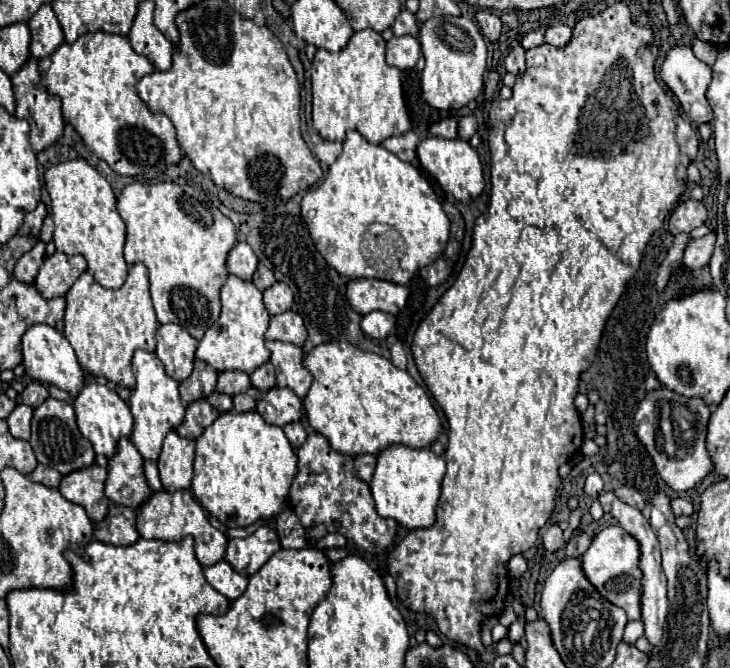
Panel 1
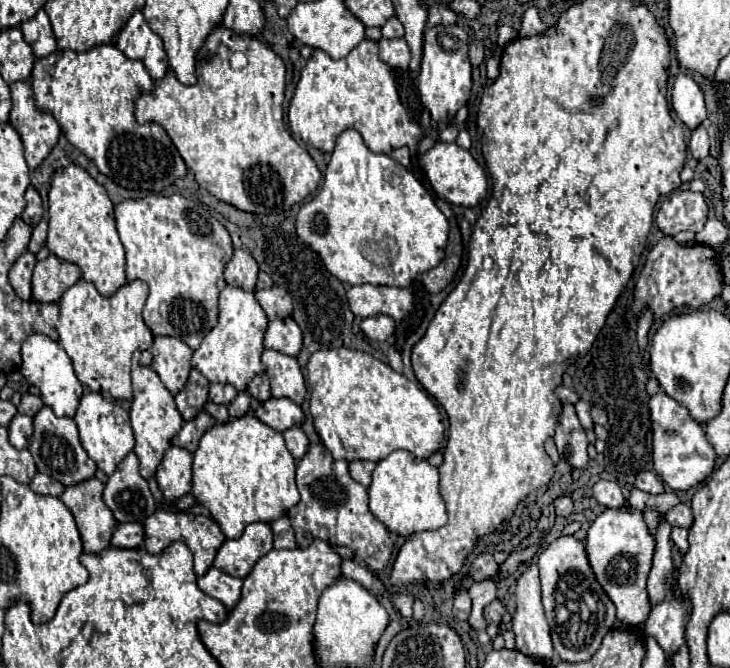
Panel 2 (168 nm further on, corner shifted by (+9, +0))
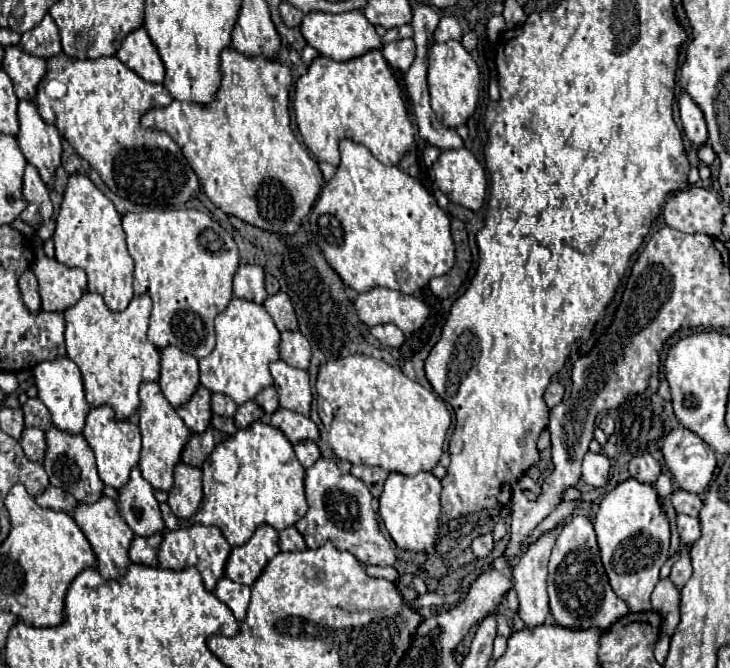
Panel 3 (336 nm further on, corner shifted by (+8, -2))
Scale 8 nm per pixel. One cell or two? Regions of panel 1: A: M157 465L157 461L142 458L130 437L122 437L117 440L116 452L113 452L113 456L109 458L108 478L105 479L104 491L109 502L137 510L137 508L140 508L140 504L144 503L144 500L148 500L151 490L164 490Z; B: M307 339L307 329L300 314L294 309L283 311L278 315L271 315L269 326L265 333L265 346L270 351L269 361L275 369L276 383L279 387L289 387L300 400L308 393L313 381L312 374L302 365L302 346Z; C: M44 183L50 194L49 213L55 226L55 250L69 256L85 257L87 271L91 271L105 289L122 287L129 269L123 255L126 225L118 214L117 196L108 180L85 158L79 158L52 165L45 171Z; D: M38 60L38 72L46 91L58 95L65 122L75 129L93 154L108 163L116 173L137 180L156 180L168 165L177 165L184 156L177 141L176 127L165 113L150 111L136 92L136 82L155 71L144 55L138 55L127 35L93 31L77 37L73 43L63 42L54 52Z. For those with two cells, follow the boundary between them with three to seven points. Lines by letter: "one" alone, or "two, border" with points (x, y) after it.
A: two, border (143, 459), (143, 476), (151, 489)
B: two, border (265, 340), (286, 340), (295, 343), (300, 348)
C: one
D: one

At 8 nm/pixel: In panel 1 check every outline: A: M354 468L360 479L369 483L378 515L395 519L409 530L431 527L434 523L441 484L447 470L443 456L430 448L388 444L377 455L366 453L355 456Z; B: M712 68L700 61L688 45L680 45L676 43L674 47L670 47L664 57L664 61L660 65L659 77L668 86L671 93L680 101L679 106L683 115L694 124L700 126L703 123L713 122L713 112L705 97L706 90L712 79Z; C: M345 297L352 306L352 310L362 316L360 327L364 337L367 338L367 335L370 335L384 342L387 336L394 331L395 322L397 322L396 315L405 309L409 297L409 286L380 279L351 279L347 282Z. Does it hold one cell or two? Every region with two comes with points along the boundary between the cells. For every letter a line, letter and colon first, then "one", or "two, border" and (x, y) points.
A: two, border (377, 455), (375, 469), (369, 482)
B: one
C: two, border (395, 315), (377, 309), (362, 316)

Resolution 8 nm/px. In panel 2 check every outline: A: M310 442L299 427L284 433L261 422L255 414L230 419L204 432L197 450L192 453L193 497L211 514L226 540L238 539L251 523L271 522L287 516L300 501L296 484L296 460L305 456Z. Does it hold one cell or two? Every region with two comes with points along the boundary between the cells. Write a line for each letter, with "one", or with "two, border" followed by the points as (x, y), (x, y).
A: two, border (283, 433), (285, 446), (296, 459)

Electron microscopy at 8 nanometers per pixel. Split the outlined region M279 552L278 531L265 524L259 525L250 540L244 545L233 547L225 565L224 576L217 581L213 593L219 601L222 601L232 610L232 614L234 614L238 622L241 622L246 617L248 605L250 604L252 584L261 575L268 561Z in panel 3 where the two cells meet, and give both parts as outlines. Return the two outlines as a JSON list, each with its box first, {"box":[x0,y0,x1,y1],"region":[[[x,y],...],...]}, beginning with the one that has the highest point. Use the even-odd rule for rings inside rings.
[{"box":[224,525,279,586],"region":[[[259,525],[249,541],[233,547],[224,576],[236,583],[252,586],[268,561],[279,552],[278,531],[270,525]]]},{"box":[213,576,251,622],"region":[[[222,576],[213,589],[214,595],[219,601],[226,604],[232,610],[232,614],[241,622],[246,617],[251,598],[251,586],[242,585]]]}]

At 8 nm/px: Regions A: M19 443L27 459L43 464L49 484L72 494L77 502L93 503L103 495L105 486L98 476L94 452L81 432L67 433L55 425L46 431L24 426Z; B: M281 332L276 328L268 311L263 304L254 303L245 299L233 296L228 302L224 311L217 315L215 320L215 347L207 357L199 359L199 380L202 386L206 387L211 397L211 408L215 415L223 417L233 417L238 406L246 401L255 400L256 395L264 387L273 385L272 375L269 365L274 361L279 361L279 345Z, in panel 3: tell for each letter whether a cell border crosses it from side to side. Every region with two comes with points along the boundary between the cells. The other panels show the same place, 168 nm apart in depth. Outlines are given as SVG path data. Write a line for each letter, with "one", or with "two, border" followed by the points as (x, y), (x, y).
A: two, border (45, 431), (45, 447), (43, 463)
B: two, border (213, 394), (221, 392), (239, 405)

